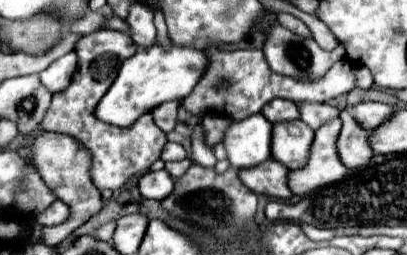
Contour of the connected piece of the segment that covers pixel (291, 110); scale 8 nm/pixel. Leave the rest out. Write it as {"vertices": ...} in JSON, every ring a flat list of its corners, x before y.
{"vertices":[[274,99,270,101,264,109,262,115,270,121,270,123,282,123,282,121,294,121,300,117,298,105,294,101,286,101,286,99]]}

